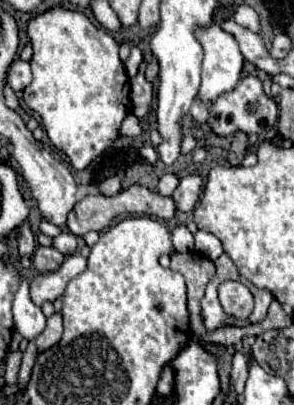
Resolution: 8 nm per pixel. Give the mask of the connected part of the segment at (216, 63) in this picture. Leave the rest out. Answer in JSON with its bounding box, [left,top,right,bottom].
[194,23,244,103]

